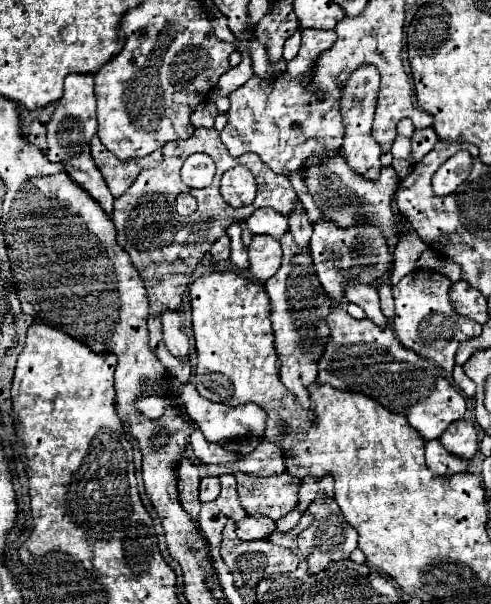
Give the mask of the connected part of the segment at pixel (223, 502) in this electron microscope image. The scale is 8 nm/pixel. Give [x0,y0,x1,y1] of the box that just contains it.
[215,476,246,522]

